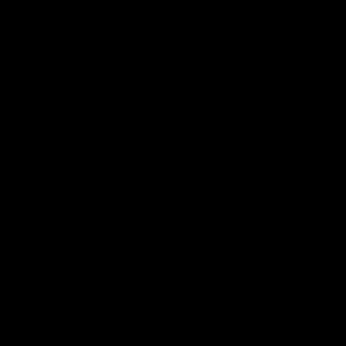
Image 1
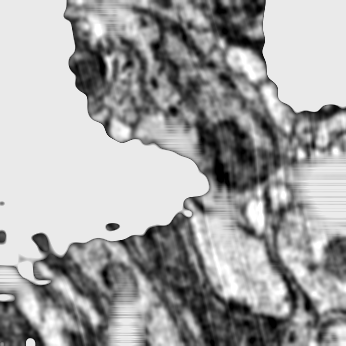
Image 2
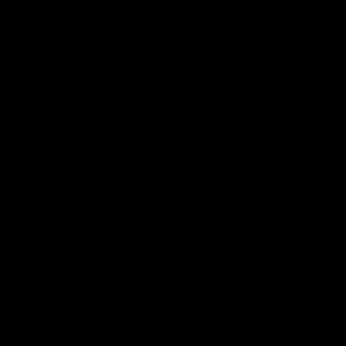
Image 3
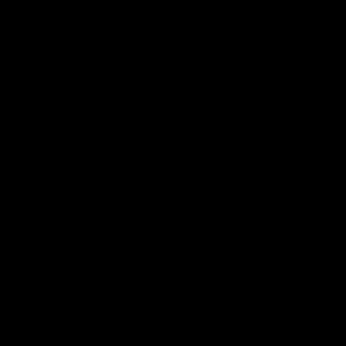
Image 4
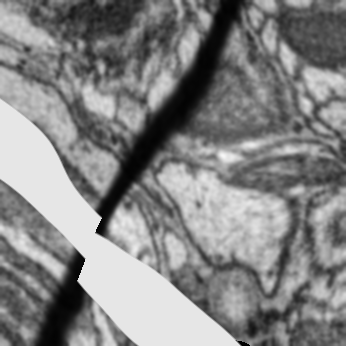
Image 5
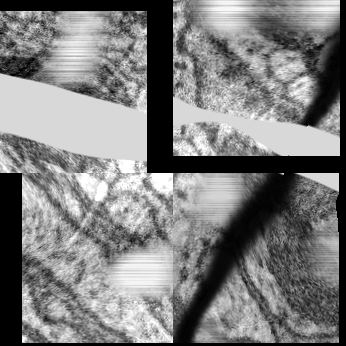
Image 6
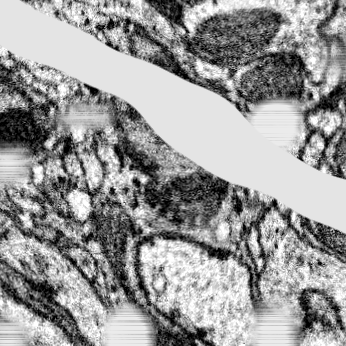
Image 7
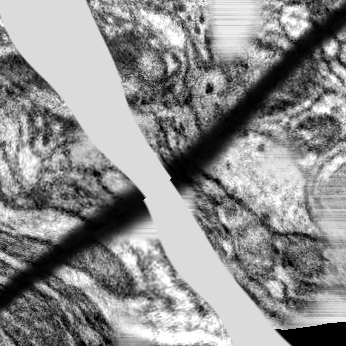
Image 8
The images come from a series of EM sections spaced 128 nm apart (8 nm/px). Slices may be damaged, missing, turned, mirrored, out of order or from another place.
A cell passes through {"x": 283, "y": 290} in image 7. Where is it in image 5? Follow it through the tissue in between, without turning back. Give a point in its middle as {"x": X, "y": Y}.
{"x": 343, "y": 216}

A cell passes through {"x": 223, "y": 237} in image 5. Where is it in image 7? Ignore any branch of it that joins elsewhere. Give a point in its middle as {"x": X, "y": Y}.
{"x": 212, "y": 296}

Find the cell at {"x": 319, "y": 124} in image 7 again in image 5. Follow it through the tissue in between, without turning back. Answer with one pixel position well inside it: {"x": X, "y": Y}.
{"x": 319, "y": 81}

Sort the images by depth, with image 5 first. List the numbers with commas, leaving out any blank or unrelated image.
5, 8, 6, 2, 7

